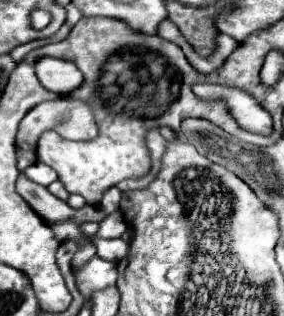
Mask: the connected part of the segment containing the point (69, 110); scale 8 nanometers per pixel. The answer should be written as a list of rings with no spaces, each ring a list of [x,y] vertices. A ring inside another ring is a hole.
[[[60,97],[60,99],[54,99],[54,101],[46,101],[46,103],[42,103],[42,107],[34,107],[24,117],[24,121],[20,125],[20,131],[16,135],[16,159],[18,159],[20,171],[24,171],[28,165],[36,163],[36,141],[38,141],[40,133],[44,133],[48,129],[64,129],[66,139],[80,139],[80,141],[88,141],[88,139],[98,135],[94,111],[86,101],[78,101],[78,99],[72,99],[72,97]]]

